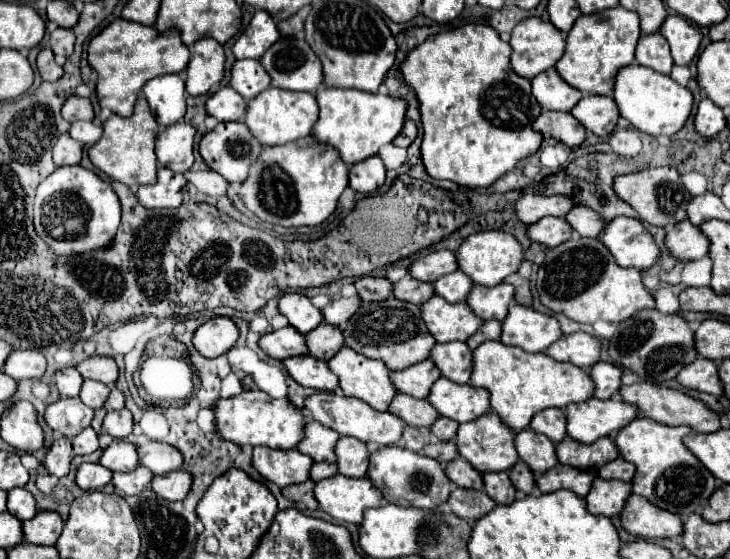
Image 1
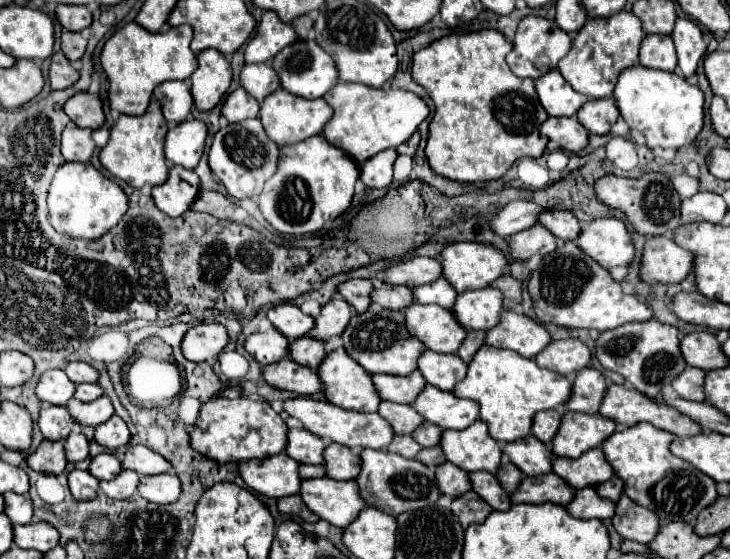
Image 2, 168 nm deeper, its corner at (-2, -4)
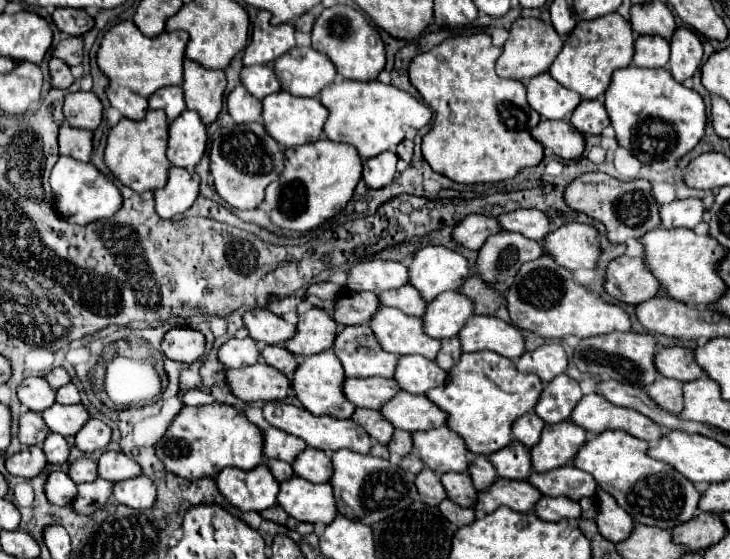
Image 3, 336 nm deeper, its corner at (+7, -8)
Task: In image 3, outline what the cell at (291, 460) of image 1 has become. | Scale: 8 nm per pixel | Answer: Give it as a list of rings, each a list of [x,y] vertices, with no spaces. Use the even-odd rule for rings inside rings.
[[[267,464],[253,470],[223,468],[217,476],[217,486],[221,494],[241,510],[263,512],[277,504],[279,482],[271,476],[271,468],[267,468]]]

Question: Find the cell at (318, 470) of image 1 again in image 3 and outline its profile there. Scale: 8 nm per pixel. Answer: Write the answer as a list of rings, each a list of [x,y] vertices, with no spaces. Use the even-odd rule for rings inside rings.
[[[265,460],[265,462],[269,464],[269,468],[273,470],[273,474],[275,474],[275,478],[277,478],[279,482],[289,480],[289,478],[293,478],[293,476],[295,476],[293,466],[291,466],[291,464],[287,464],[287,462],[283,462],[283,460]]]

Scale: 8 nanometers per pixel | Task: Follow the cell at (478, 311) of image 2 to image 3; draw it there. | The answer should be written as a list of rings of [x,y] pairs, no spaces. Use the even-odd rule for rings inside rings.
[[[443,292],[427,306],[427,312],[423,316],[425,332],[439,340],[457,336],[473,314],[473,300],[467,300],[467,296],[463,296],[461,292]]]

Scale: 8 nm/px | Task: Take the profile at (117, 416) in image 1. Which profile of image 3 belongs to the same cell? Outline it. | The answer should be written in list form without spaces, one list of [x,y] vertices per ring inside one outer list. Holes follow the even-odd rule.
[[[97,418],[87,420],[87,424],[77,432],[75,444],[83,452],[95,452],[95,450],[105,450],[111,442],[111,428]]]

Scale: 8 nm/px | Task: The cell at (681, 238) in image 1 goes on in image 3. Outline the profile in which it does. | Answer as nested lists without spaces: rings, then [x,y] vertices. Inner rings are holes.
[[[638,239],[626,242],[626,252],[607,268],[605,290],[627,304],[641,304],[659,292],[659,280],[647,272],[643,246]]]

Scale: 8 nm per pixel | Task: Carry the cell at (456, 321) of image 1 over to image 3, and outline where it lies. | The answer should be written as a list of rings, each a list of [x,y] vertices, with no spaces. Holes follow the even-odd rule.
[[[379,308],[371,318],[371,328],[383,350],[405,356],[421,354],[429,360],[435,360],[441,340],[435,340],[423,332],[423,320],[407,316],[397,308]]]

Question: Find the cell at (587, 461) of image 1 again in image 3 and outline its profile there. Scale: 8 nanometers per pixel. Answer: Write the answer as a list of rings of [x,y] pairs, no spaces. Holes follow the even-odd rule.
[[[573,464],[549,472],[533,472],[529,476],[529,482],[545,496],[567,496],[573,500],[581,500],[583,496],[591,496],[597,492],[595,478],[579,468],[573,468]]]

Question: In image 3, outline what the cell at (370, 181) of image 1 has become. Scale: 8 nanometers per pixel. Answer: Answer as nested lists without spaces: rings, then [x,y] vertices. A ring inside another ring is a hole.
[[[383,152],[383,156],[375,156],[371,160],[363,160],[363,180],[367,188],[383,188],[395,176],[395,152]]]

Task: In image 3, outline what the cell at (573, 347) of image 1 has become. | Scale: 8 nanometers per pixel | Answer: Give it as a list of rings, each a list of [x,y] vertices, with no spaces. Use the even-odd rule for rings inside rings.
[[[543,344],[533,352],[525,352],[517,360],[517,370],[525,374],[537,374],[545,384],[567,370],[567,354],[561,344]]]

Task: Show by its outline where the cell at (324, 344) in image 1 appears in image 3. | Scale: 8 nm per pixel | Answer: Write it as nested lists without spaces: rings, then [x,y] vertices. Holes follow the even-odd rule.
[[[263,346],[261,356],[267,364],[281,370],[287,378],[291,378],[295,374],[295,368],[299,366],[297,358],[291,356],[291,352],[287,352],[287,348],[283,348],[283,346]]]

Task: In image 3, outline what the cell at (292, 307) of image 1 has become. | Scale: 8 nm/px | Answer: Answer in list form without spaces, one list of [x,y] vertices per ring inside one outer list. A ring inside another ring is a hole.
[[[249,310],[243,316],[245,328],[249,330],[249,336],[259,344],[285,344],[293,334],[295,326],[285,322],[281,316],[273,314],[271,310]]]

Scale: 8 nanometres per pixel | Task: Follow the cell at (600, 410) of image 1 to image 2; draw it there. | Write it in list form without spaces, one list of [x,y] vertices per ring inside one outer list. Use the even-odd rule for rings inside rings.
[[[566,412],[552,440],[552,452],[564,458],[578,458],[586,450],[598,448],[614,430],[616,422],[600,414],[576,416],[576,412]]]

